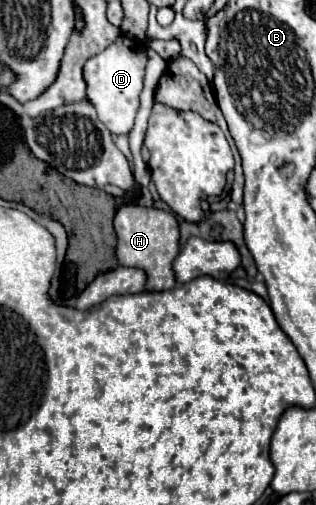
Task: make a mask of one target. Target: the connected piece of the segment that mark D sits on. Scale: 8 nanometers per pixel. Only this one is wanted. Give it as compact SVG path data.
M124 34L104 52L86 60L84 64L86 96L96 106L98 118L104 120L104 124L112 134L128 134L132 130L134 116L138 112L138 96L144 86L144 70L146 70L144 44Z

